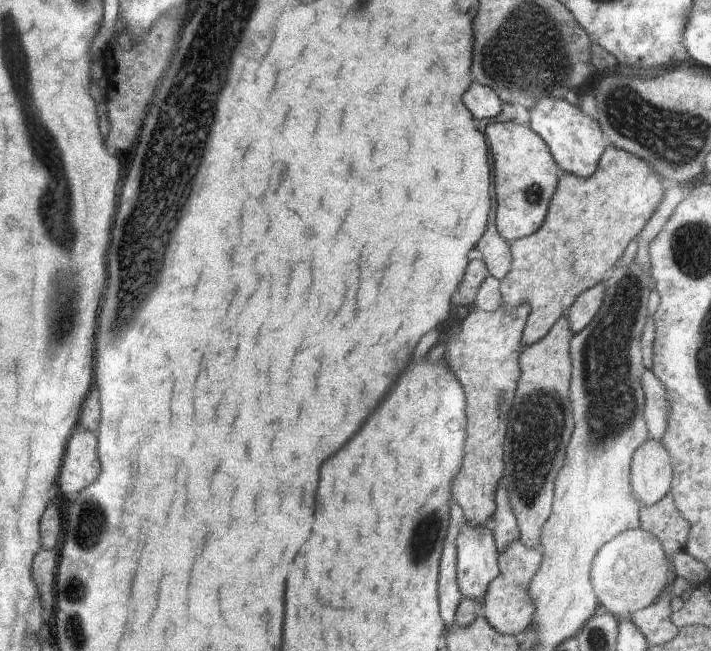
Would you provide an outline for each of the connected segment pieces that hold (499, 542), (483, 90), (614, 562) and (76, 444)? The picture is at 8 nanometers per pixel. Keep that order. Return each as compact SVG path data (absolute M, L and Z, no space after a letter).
M504 486L498 487L495 492L495 505L496 508L489 526L495 538L497 551L502 553L510 543L519 540L517 518L513 513L509 494Z
M476 82L466 90L464 104L472 112L472 116L478 120L498 116L501 111L500 106L502 106L502 102L494 90L490 90L488 86L484 86L482 83L476 84Z
M638 528L616 535L601 546L591 564L591 583L599 609L630 618L633 612L650 606L665 590L668 565L661 542L652 533Z
M75 430L72 438L69 438L61 466L61 478L58 481L61 495L76 494L92 485L100 471L97 435L91 430Z

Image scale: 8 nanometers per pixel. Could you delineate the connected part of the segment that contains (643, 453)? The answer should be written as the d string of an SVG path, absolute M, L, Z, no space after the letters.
M646 439L631 460L631 489L642 505L662 500L671 490L671 454L660 441Z

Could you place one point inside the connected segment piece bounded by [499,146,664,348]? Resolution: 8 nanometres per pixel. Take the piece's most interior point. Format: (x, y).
(589, 223)

